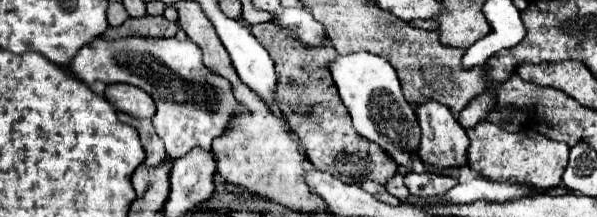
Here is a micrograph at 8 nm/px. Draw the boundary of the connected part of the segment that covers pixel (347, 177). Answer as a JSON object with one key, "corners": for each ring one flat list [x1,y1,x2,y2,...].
{"corners":[[273,22,251,26,251,34,261,42,261,46,275,62,281,112,297,130,307,150,309,162,317,170,325,170,347,184,361,184,365,180,387,184,387,180,391,180,397,172,395,160,387,156,381,146,357,134,357,130,351,126,351,116,347,114,347,108,343,106,337,88,331,82,331,74,325,68,325,60,331,62,337,52,333,48,309,50,301,46,301,42,279,30,279,26,273,26]]}

